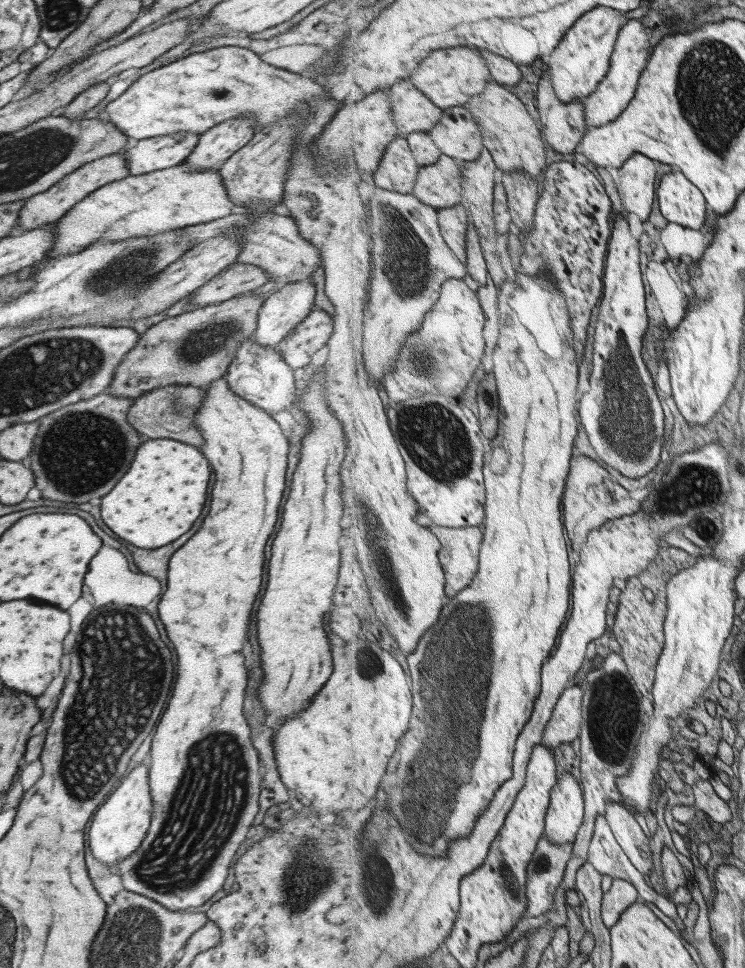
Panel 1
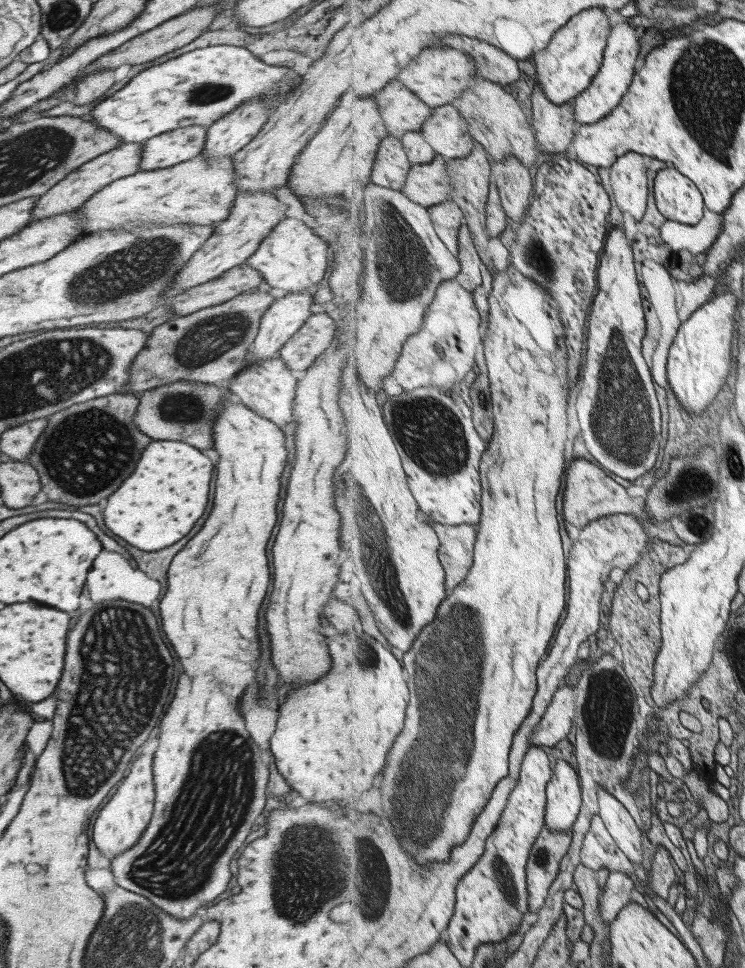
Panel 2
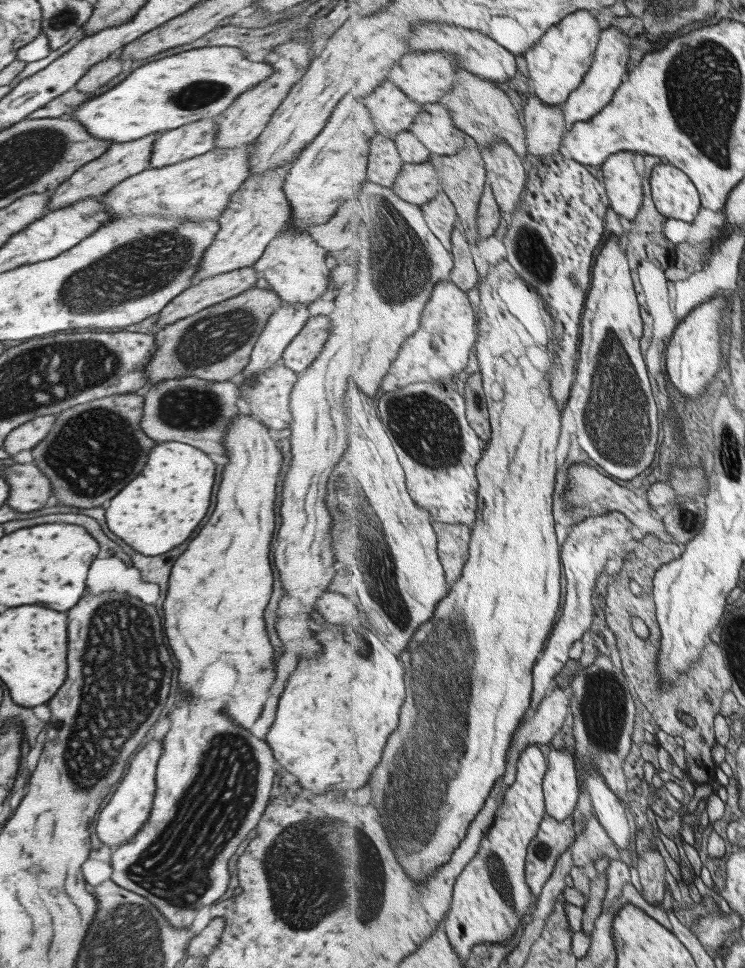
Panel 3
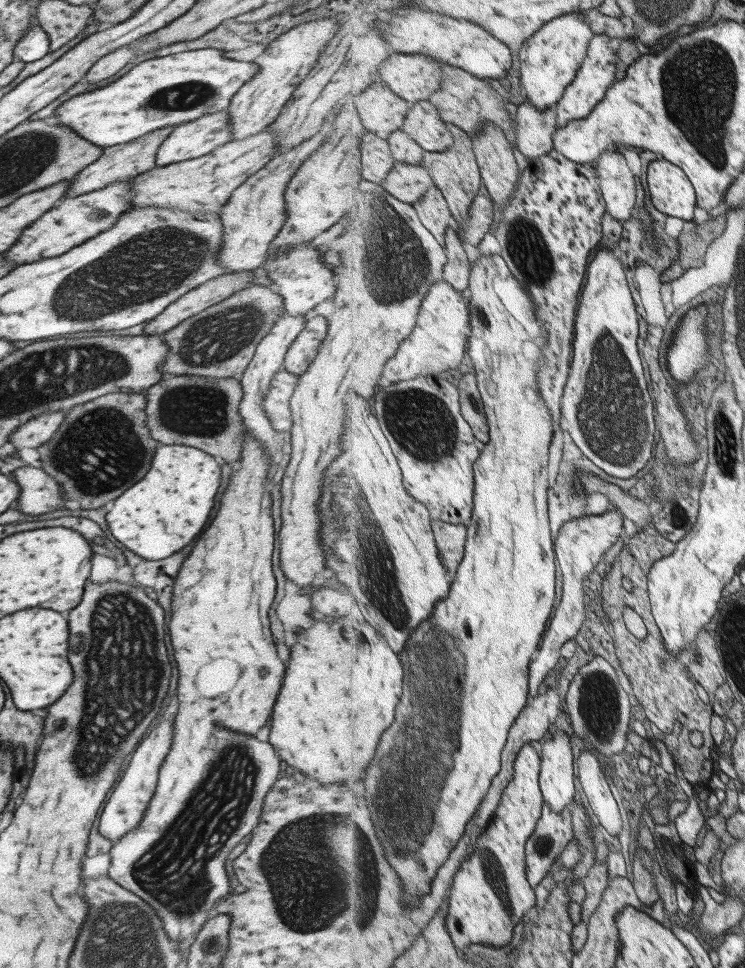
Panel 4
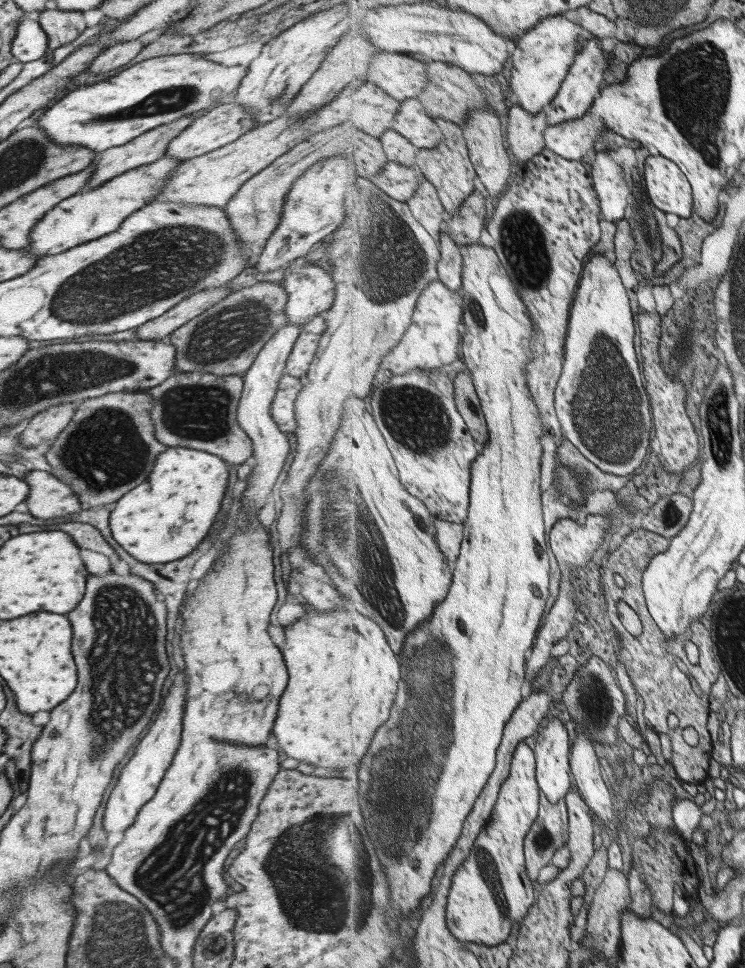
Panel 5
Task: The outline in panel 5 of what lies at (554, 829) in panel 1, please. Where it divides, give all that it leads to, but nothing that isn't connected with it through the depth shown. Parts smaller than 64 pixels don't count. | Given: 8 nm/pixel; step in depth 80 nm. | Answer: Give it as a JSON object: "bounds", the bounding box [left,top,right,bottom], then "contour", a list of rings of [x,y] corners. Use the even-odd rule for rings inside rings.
{"bounds":[534,716,573,804],"contour":[[[550,716],[537,735],[534,751],[538,761],[538,785],[553,804],[566,800],[573,787],[571,742],[567,728],[557,717]]]}

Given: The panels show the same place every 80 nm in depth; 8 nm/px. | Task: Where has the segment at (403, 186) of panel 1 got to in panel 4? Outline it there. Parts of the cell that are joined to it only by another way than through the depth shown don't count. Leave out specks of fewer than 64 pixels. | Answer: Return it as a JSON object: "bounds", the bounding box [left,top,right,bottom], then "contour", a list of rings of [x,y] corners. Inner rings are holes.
{"bounds":[362,131,397,183],"contour":[[[368,131],[363,135],[362,154],[363,180],[372,183],[387,181],[387,177],[397,163],[390,142],[378,134]]]}

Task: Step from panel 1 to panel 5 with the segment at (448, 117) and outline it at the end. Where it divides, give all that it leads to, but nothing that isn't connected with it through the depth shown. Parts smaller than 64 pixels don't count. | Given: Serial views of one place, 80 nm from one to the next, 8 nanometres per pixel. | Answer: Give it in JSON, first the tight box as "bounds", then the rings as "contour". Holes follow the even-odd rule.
{"bounds":[393,99,445,149],"contour":[[[417,99],[402,102],[393,130],[400,132],[420,149],[435,148],[445,140],[445,133]]]}

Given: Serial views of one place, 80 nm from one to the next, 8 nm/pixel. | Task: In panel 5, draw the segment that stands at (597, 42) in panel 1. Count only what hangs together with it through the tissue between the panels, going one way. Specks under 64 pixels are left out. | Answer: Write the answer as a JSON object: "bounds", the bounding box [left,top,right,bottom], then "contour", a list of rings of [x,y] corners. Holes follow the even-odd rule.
{"bounds":[509,14,588,114],"contour":[[[561,14],[543,19],[535,29],[527,32],[514,43],[511,51],[510,62],[513,67],[511,67],[509,84],[517,96],[519,105],[525,110],[531,114],[541,113],[558,96],[562,82],[566,80],[581,51],[578,42],[583,34],[588,35],[583,26],[575,24]]]}

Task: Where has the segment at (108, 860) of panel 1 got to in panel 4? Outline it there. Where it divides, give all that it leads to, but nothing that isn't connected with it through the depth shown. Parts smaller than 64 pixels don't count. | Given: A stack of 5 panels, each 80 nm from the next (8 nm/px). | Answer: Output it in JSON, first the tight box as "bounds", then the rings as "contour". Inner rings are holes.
{"bounds":[97,722,171,841],"contour":[[[163,722],[155,726],[131,753],[131,759],[127,762],[127,768],[123,770],[121,779],[113,792],[109,794],[99,810],[97,818],[98,833],[103,835],[107,841],[117,840],[130,830],[133,830],[141,820],[146,811],[148,802],[153,796],[156,787],[159,765],[162,764],[171,744],[171,722]]]}

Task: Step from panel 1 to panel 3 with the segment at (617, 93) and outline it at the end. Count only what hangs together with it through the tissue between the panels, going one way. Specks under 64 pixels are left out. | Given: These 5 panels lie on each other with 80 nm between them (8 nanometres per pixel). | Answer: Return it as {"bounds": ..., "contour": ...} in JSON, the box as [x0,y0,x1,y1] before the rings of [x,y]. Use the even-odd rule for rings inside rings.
{"bounds":[562,28,631,128],"contour":[[[609,28],[601,34],[601,41],[597,53],[594,55],[591,70],[586,74],[582,85],[570,94],[567,102],[562,104],[568,127],[571,128],[579,121],[590,121],[601,110],[611,104],[619,87],[629,77],[628,64],[631,58],[630,40],[629,34],[626,35],[621,28]]]}

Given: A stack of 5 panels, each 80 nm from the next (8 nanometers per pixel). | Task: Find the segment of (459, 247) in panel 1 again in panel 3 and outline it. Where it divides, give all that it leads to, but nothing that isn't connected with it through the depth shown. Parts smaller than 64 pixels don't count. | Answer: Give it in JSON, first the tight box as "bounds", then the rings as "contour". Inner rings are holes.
{"bounds":[422,191,461,251],"contour":[[[441,191],[431,202],[422,205],[422,211],[431,230],[441,239],[447,250],[451,251],[455,222],[461,221],[461,218],[449,195]]]}

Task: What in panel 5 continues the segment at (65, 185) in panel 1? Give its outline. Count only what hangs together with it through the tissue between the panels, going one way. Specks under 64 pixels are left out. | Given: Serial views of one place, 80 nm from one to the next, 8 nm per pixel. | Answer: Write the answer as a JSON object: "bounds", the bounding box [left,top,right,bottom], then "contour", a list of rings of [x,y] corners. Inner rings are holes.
{"bounds":[81,112,204,190],"contour":[[[204,112],[198,114],[190,114],[189,116],[183,116],[168,122],[161,126],[156,126],[147,132],[141,133],[138,137],[133,138],[129,142],[122,144],[121,146],[114,146],[110,149],[102,150],[98,154],[98,158],[95,160],[95,169],[87,179],[86,185],[81,190],[91,189],[92,187],[103,184],[107,179],[113,178],[115,175],[123,174],[128,170],[135,169],[144,165],[151,165],[151,162],[157,161],[159,158],[164,156],[166,151],[167,143],[176,137],[181,130],[188,127],[193,120],[197,119],[199,115],[203,115]]]}

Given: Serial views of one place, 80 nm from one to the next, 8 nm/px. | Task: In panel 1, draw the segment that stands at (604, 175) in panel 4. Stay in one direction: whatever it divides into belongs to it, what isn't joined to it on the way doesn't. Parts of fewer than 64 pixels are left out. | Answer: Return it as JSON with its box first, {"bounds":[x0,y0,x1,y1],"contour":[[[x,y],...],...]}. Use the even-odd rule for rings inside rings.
{"bounds":[617,154,662,221],"contour":[[[634,154],[618,169],[619,186],[617,191],[622,206],[635,213],[641,221],[649,220],[657,189],[657,170],[662,162],[645,154]]]}

